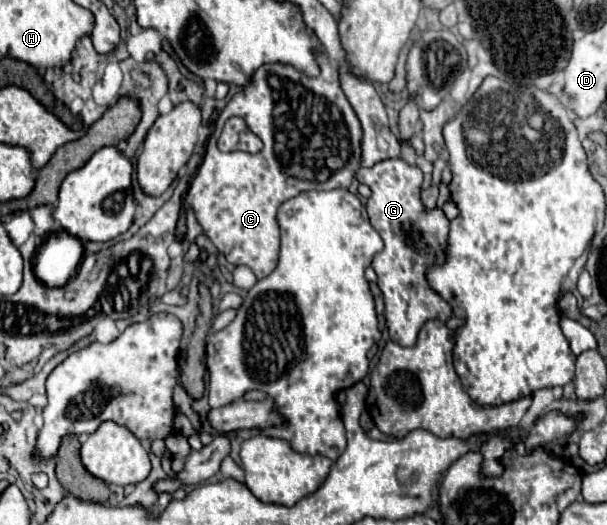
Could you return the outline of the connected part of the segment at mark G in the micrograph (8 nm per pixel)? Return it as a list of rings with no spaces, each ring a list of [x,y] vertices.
[[[385,159],[373,167],[361,167],[357,171],[357,179],[359,183],[369,185],[373,191],[373,195],[367,199],[367,213],[371,225],[385,243],[383,251],[373,257],[371,267],[379,277],[377,285],[385,299],[389,337],[403,347],[413,347],[417,341],[417,333],[425,321],[447,321],[453,315],[449,303],[445,303],[425,279],[427,267],[433,265],[437,259],[443,259],[449,219],[443,215],[441,209],[423,209],[419,197],[423,173],[417,167],[407,165],[403,159]]]

